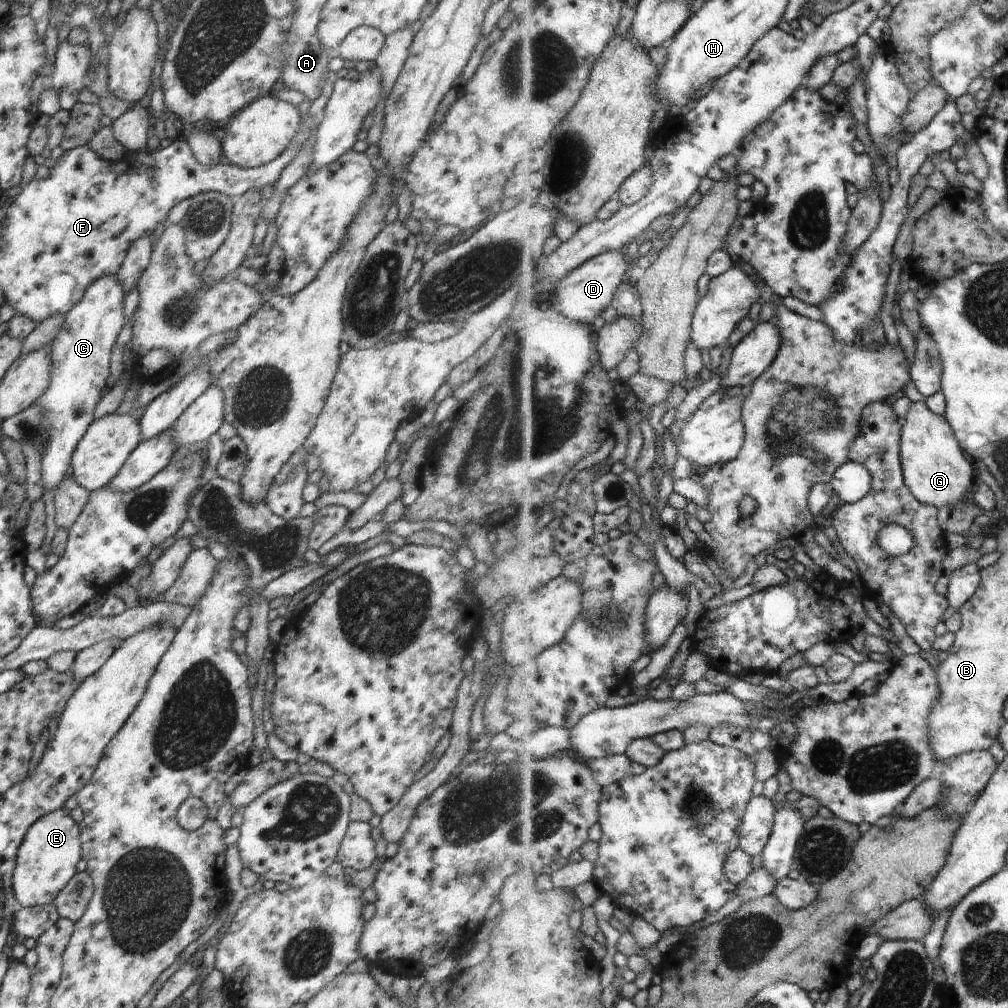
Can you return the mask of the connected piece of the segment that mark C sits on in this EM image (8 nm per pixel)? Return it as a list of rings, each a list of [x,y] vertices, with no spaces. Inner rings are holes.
[[[117,274],[102,276],[86,288],[85,296],[65,315],[64,325],[50,345],[52,374],[46,392],[34,402],[50,422],[46,450],[40,456],[40,478],[44,492],[56,494],[58,484],[68,476],[74,450],[94,420],[96,405],[110,375],[110,359],[117,338],[127,323],[124,290]]]

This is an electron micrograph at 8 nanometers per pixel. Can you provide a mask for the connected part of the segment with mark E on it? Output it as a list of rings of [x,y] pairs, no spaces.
[[[65,808],[42,816],[30,826],[18,850],[12,887],[21,907],[52,906],[58,892],[77,874],[77,864],[82,859],[80,826]]]

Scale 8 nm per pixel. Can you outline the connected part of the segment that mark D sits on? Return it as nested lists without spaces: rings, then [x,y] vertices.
[[[614,250],[594,258],[592,261],[586,262],[571,274],[565,276],[558,284],[555,291],[546,288],[550,296],[560,302],[562,312],[566,318],[582,322],[592,326],[594,321],[604,314],[604,310],[609,306],[613,306],[616,294],[619,289],[626,283],[624,276],[628,272],[628,260],[623,250]]]

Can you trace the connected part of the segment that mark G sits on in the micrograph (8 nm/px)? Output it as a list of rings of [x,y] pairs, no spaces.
[[[927,400],[910,404],[910,412],[904,420],[902,428],[901,459],[904,466],[905,478],[908,487],[924,505],[933,505],[938,508],[952,504],[958,506],[964,498],[974,493],[978,485],[978,464],[963,450],[962,444],[956,437],[956,432],[945,416],[934,414],[928,407]]]

